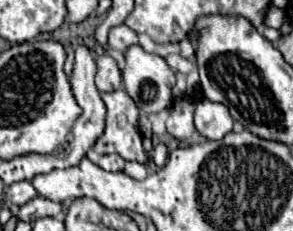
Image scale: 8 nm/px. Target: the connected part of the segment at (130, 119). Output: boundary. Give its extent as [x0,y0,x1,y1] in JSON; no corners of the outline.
[94,88,148,164]

